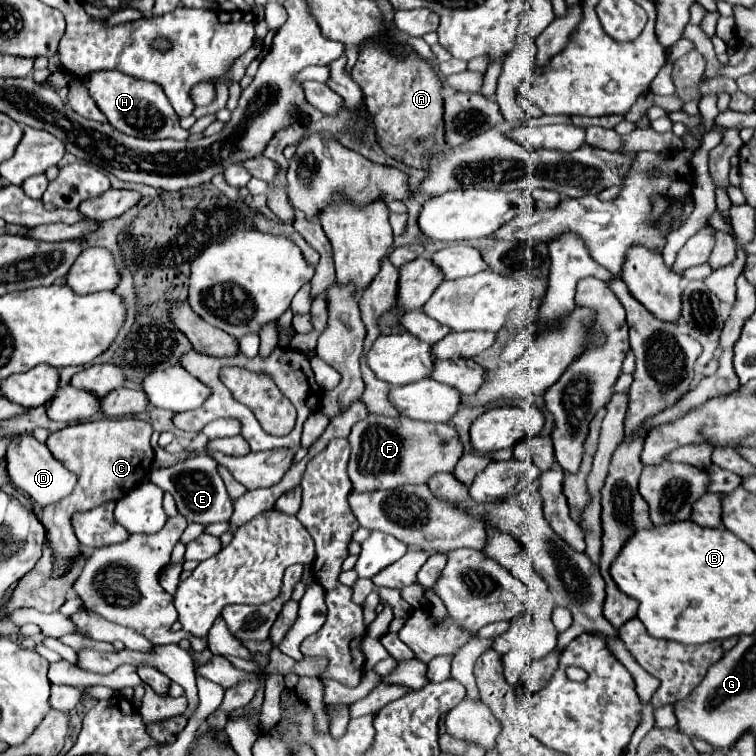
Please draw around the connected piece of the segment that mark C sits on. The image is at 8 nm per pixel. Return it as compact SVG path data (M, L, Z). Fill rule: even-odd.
M102 418L94 422L66 426L48 436L46 446L52 450L52 456L68 470L72 470L72 474L76 474L78 478L68 498L62 498L60 502L54 502L52 506L40 510L40 520L48 528L48 540L54 550L56 576L62 576L68 568L68 562L82 550L78 538L70 536L70 516L80 510L96 508L108 500L120 500L128 490L142 484L146 474L152 470L154 450L150 446L150 434L152 426L144 420Z

